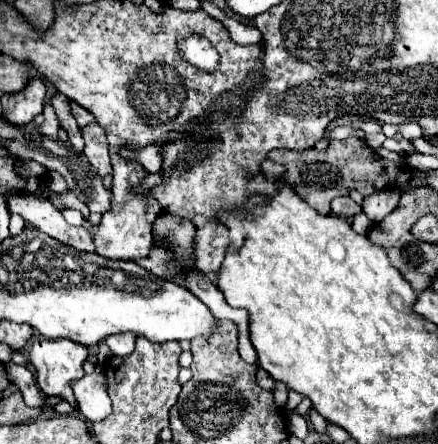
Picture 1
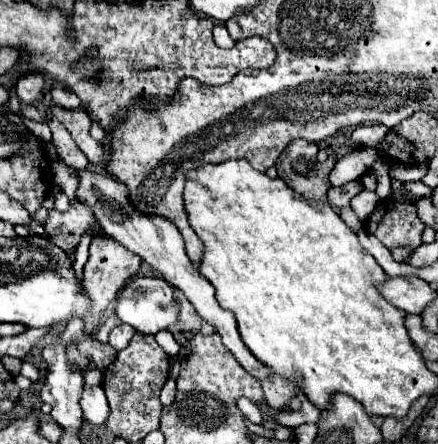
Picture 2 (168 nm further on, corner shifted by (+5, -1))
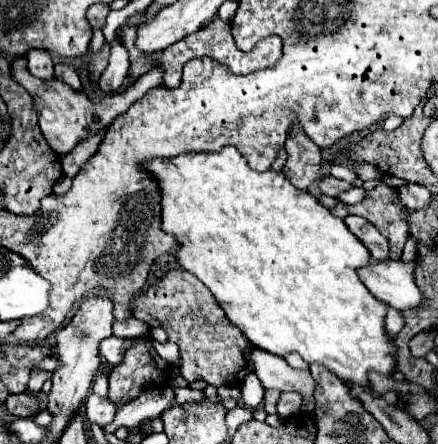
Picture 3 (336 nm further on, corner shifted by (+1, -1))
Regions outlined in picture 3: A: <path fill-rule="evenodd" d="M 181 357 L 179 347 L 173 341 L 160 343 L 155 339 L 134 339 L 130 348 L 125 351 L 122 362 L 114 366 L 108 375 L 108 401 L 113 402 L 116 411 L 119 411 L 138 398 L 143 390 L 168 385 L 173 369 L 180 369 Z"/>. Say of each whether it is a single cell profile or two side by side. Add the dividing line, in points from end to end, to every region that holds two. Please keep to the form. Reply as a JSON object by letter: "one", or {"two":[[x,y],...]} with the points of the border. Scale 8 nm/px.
{"A":{"two":[[152,339],[152,344],[156,351],[173,368]]}}

